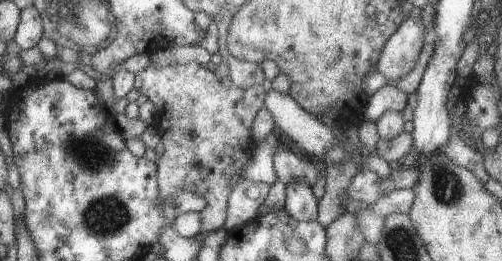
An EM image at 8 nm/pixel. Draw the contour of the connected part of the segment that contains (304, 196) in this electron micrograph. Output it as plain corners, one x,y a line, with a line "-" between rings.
292,180
285,185
283,210
298,221
317,221
317,202
304,180

